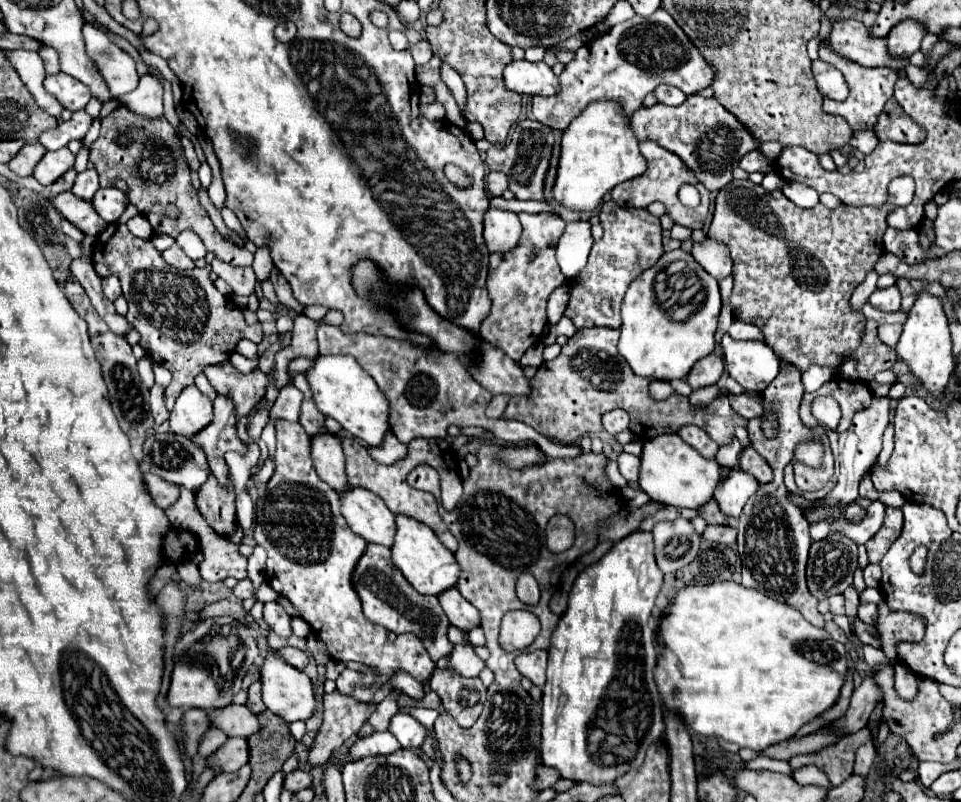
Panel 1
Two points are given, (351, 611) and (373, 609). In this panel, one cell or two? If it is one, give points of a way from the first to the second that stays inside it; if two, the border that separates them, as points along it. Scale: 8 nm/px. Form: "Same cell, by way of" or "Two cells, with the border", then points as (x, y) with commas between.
Two cells, with the border (367, 542), (366, 550), (363, 552), (358, 563), (355, 564), (351, 582), (360, 598), (362, 611), (366, 619), (385, 627), (388, 632)

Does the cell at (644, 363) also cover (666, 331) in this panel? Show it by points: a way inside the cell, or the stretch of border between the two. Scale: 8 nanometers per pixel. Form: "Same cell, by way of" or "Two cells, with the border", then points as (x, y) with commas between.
Same cell, by way of (658, 344)

